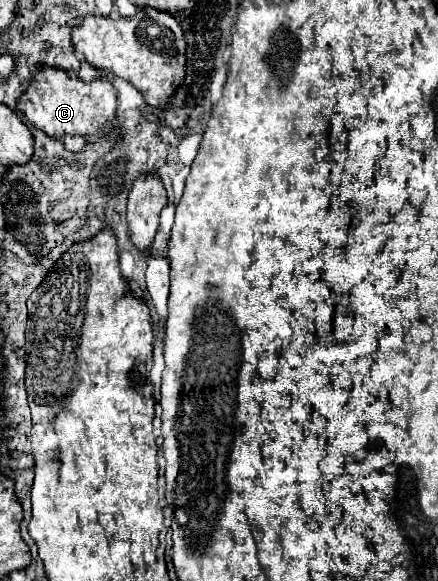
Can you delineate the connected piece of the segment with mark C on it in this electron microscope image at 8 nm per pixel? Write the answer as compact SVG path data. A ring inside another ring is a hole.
M42 68L18 102L18 110L28 118L28 122L52 138L62 138L66 134L90 138L106 134L116 122L116 108L116 90L110 82L82 82L56 68Z

